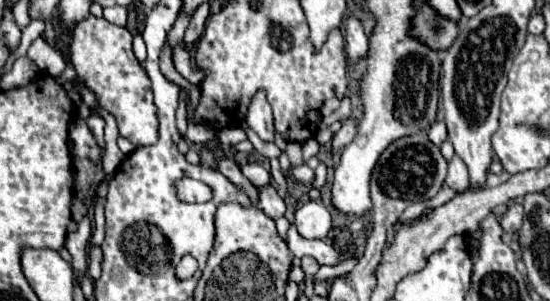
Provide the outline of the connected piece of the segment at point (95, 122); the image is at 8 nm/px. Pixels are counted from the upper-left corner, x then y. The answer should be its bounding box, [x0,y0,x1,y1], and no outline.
[87,113,105,143]

